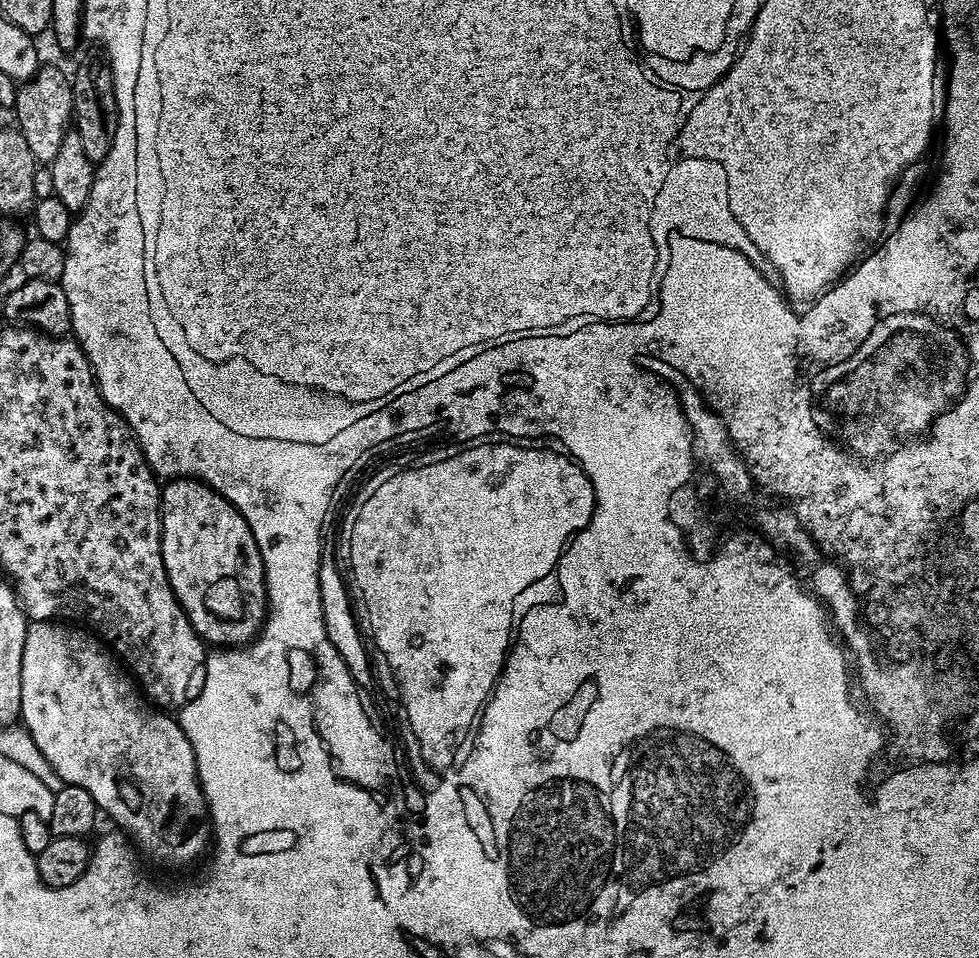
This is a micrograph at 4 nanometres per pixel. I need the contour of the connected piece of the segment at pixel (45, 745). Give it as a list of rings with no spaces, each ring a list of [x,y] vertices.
[[[33,620],[29,623],[26,630],[26,648],[22,650],[22,706],[20,707],[20,720],[23,727],[27,729],[30,738],[34,740],[34,745],[38,746],[38,750],[42,752],[42,757],[57,772],[58,778],[63,780],[64,784],[82,786],[82,790],[90,790],[90,798],[94,798],[97,809],[103,815],[105,812],[116,823],[113,825],[119,831],[131,837],[135,847],[143,855],[145,852],[156,864],[169,864],[172,868],[184,868],[187,864],[194,863],[196,856],[202,855],[203,852],[205,855],[209,851],[210,817],[208,815],[208,803],[204,801],[202,786],[198,778],[194,750],[190,746],[186,734],[180,728],[179,719],[172,717],[171,720],[168,716],[171,715],[167,711],[153,706],[141,695],[137,685],[130,679],[129,673],[118,663],[117,657],[111,651],[105,650],[101,641],[95,635],[89,634],[83,627],[73,626],[68,622]]]

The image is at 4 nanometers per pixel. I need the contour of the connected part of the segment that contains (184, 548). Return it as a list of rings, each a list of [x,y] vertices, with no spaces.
[[[191,478],[167,481],[160,493],[160,545],[166,574],[186,618],[208,646],[243,646],[256,639],[268,614],[264,563],[252,528],[238,511],[209,484]]]

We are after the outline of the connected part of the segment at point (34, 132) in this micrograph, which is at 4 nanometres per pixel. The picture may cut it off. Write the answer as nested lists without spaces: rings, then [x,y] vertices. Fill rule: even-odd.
[[[45,63],[28,80],[23,81],[16,90],[16,107],[14,115],[22,138],[26,138],[26,146],[30,146],[30,154],[44,166],[51,165],[54,154],[62,150],[70,132],[72,118],[72,82],[69,73],[54,65]]]

